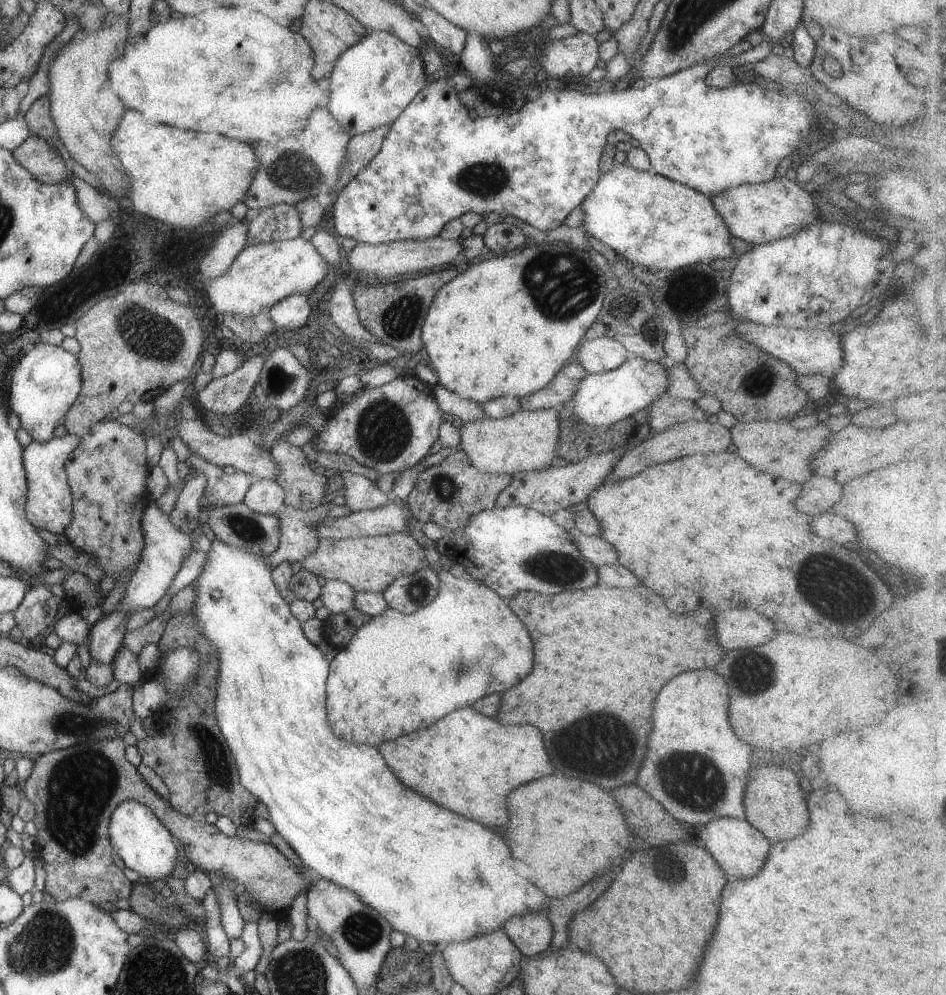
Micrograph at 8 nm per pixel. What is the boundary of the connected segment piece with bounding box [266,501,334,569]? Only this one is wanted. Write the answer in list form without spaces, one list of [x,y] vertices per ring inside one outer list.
[[[330,501],[306,511],[285,507],[278,517],[280,535],[277,548],[266,558],[268,566],[272,569],[282,561],[301,563],[307,558],[318,545],[314,526],[325,518],[333,506]]]

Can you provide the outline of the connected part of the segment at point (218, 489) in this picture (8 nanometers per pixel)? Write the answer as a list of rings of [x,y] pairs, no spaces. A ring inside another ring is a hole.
[[[191,453],[187,459],[187,464],[192,471],[201,472],[206,476],[204,486],[204,496],[207,500],[207,507],[214,505],[234,505],[241,503],[249,485],[253,484],[248,479],[247,474],[236,471],[226,474],[221,467],[212,465]]]

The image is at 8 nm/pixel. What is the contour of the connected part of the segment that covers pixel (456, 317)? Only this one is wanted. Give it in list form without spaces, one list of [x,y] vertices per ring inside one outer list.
[[[549,243],[527,245],[517,254],[511,252],[473,264],[467,269],[461,268],[458,275],[440,286],[428,306],[420,334],[422,347],[429,358],[431,368],[436,370],[437,384],[480,405],[489,399],[499,398],[499,396],[516,396],[520,399],[522,396],[541,390],[541,387],[544,387],[565,363],[574,358],[575,352],[584,338],[583,335],[589,330],[591,324],[597,321],[597,313],[601,308],[603,296],[605,296],[606,277],[605,273],[594,262],[590,252],[578,250],[574,246],[569,248],[565,244],[553,244],[553,248],[551,248],[551,245]]]

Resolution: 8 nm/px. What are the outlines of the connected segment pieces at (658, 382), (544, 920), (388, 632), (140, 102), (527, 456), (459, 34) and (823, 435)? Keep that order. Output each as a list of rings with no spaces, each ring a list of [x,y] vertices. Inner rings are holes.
[[[630,356],[621,366],[604,373],[588,373],[578,384],[573,401],[572,417],[591,425],[593,429],[611,426],[617,421],[631,417],[634,412],[646,408],[659,395],[668,390],[666,368],[659,361],[646,361]]]
[[[543,910],[531,917],[511,917],[504,922],[502,929],[523,954],[523,958],[539,955],[550,946],[552,924]]]
[[[442,571],[438,592],[430,603],[408,615],[387,607],[360,626],[330,661],[326,717],[336,737],[377,746],[383,740],[425,728],[455,708],[471,706],[481,696],[505,692],[507,686],[529,674],[533,666],[531,640],[525,626],[507,608],[507,600],[479,581],[458,579]]]
[[[213,8],[195,16],[188,16],[179,19],[169,18],[165,21],[157,21],[147,32],[136,39],[125,38],[124,49],[122,54],[108,64],[108,77],[113,93],[120,98],[126,109],[136,110],[143,118],[149,118],[153,122],[161,124],[171,124],[175,128],[183,130],[195,130],[195,132],[217,132],[241,142],[269,142],[275,144],[279,138],[292,135],[298,136],[303,130],[305,118],[313,109],[322,105],[326,98],[327,92],[317,87],[315,79],[310,75],[310,68],[314,61],[312,48],[310,44],[299,34],[281,28],[275,24],[271,18],[251,12],[247,8]]]
[[[558,408],[526,411],[519,409],[500,419],[491,417],[463,423],[458,430],[458,442],[466,459],[482,473],[531,473],[551,467],[551,460],[558,449]]]
[[[421,6],[421,8],[417,17],[419,17],[419,28],[424,38],[437,48],[447,50],[451,54],[460,54],[466,45],[467,33],[453,26],[431,8],[427,6]]]
[[[763,419],[762,421],[749,421],[746,423],[736,423],[730,430],[730,437],[732,443],[736,446],[736,454],[739,455],[747,464],[752,467],[761,468],[765,472],[771,472],[777,477],[787,479],[789,482],[801,483],[805,482],[807,478],[811,478],[814,472],[807,470],[807,464],[812,466],[813,460],[816,456],[817,450],[822,447],[822,444],[829,438],[829,430],[820,423],[817,423],[813,428],[795,430],[795,428],[789,425],[788,420],[769,421]],[[811,452],[815,452],[815,456],[811,456]]]

